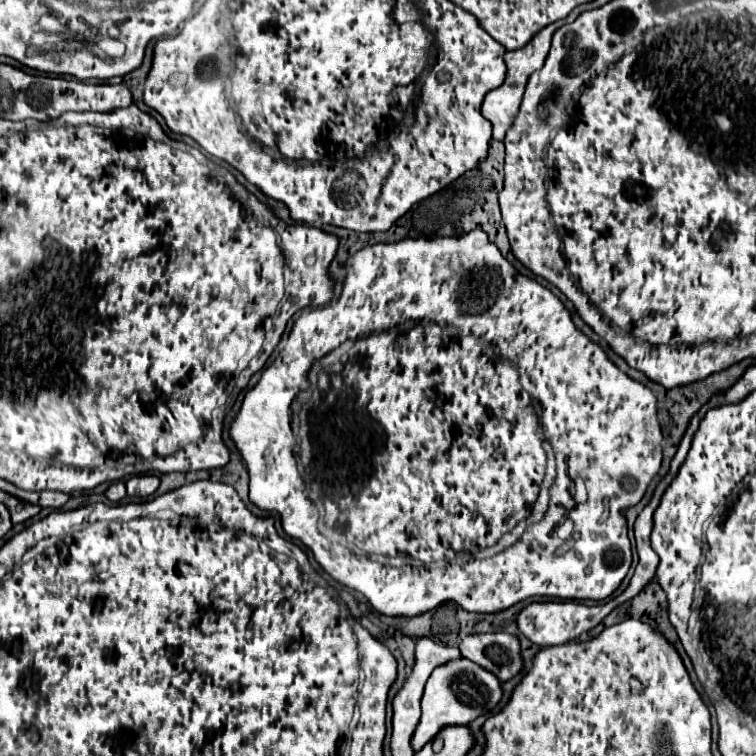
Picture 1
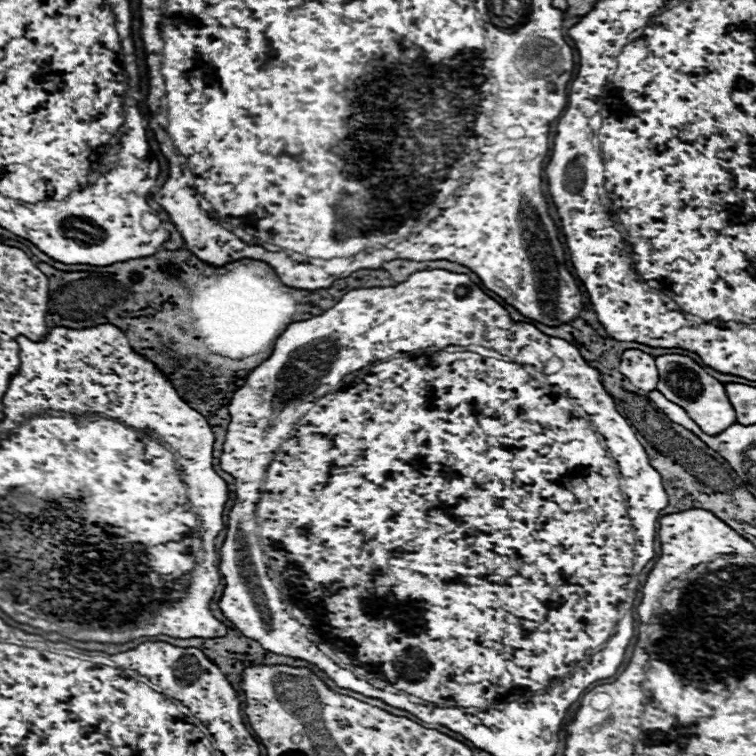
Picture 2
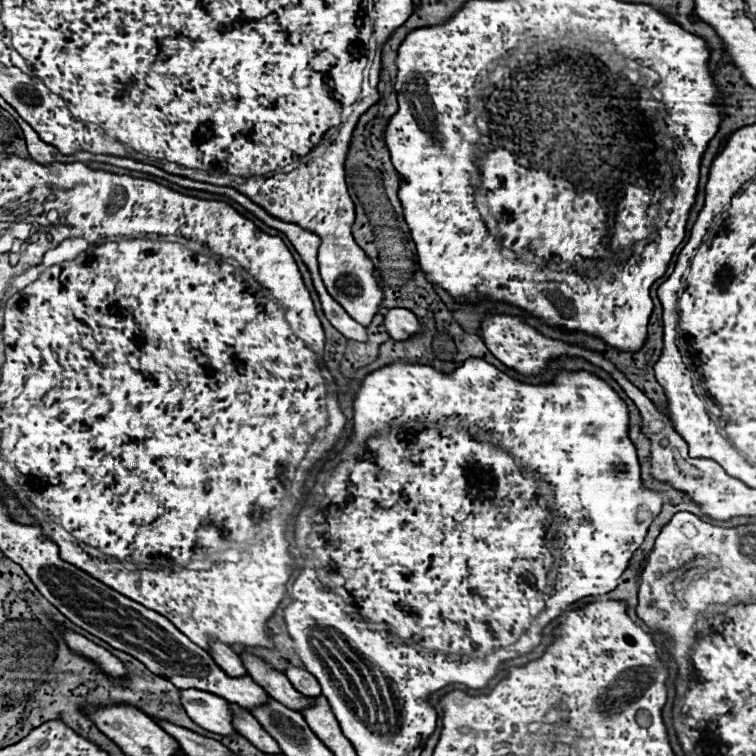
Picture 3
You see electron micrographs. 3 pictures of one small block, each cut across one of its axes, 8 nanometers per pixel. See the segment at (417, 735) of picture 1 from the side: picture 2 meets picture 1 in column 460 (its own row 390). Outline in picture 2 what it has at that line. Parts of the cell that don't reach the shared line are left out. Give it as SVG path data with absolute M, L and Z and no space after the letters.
M668 354L656 358L658 368L658 392L662 392L670 402L678 404L680 408L686 408L686 414L710 436L718 436L722 430L732 426L734 420L734 408L726 396L724 386L704 372L702 366L698 366L692 358L680 356L680 354Z

